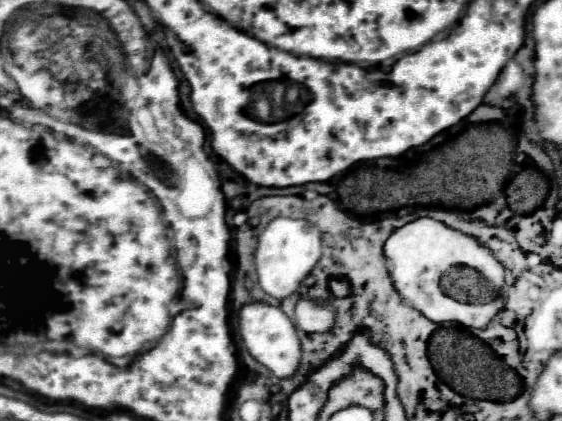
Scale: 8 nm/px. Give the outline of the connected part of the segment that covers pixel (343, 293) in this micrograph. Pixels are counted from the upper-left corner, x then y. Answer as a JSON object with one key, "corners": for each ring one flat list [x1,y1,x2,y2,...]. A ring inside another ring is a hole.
{"corners":[[329,276,327,286,329,286,331,296,335,296,335,298,347,298,347,296,351,296,351,282,347,278]]}

